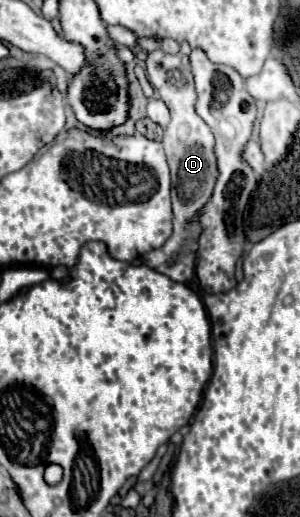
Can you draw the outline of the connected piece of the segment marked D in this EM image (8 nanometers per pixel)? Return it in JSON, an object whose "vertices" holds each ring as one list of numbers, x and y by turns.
{"vertices":[[152,51,146,59,148,81,158,89,160,99,168,105,172,121,164,131,162,145,172,171,172,209,174,209,174,233,160,249,154,249,142,257,144,265,170,277,172,281,194,279,194,261,198,249,200,229,196,225,196,213,212,195,212,185,216,181,216,157,212,149,212,133,200,117,196,117,196,91,190,67,182,63,180,55,168,55,164,51]]}

